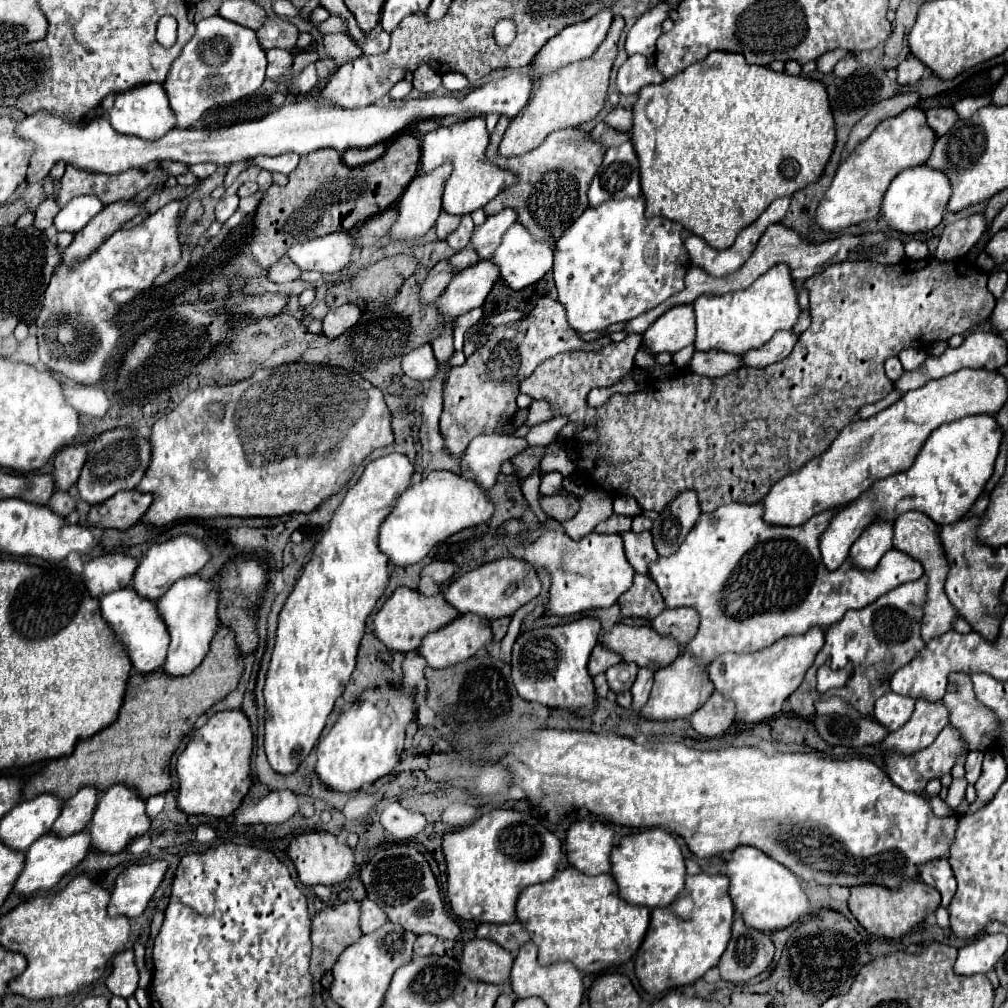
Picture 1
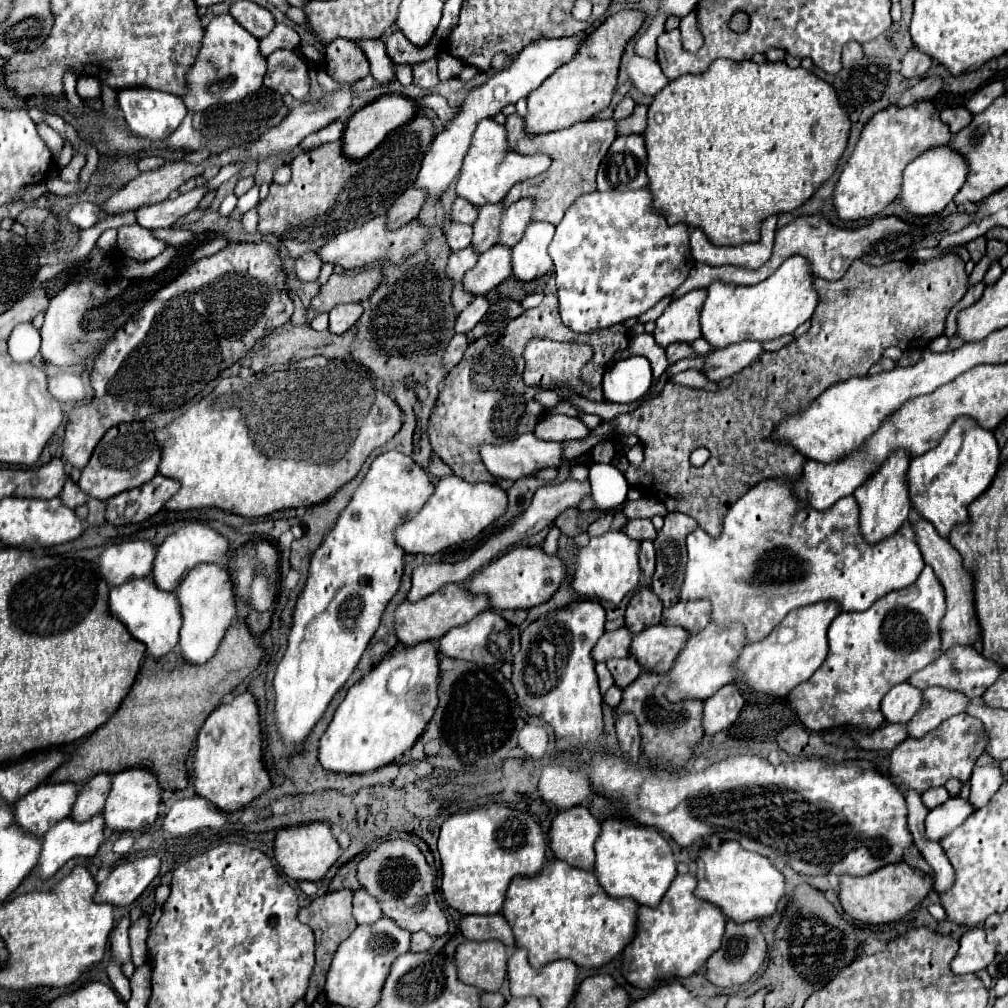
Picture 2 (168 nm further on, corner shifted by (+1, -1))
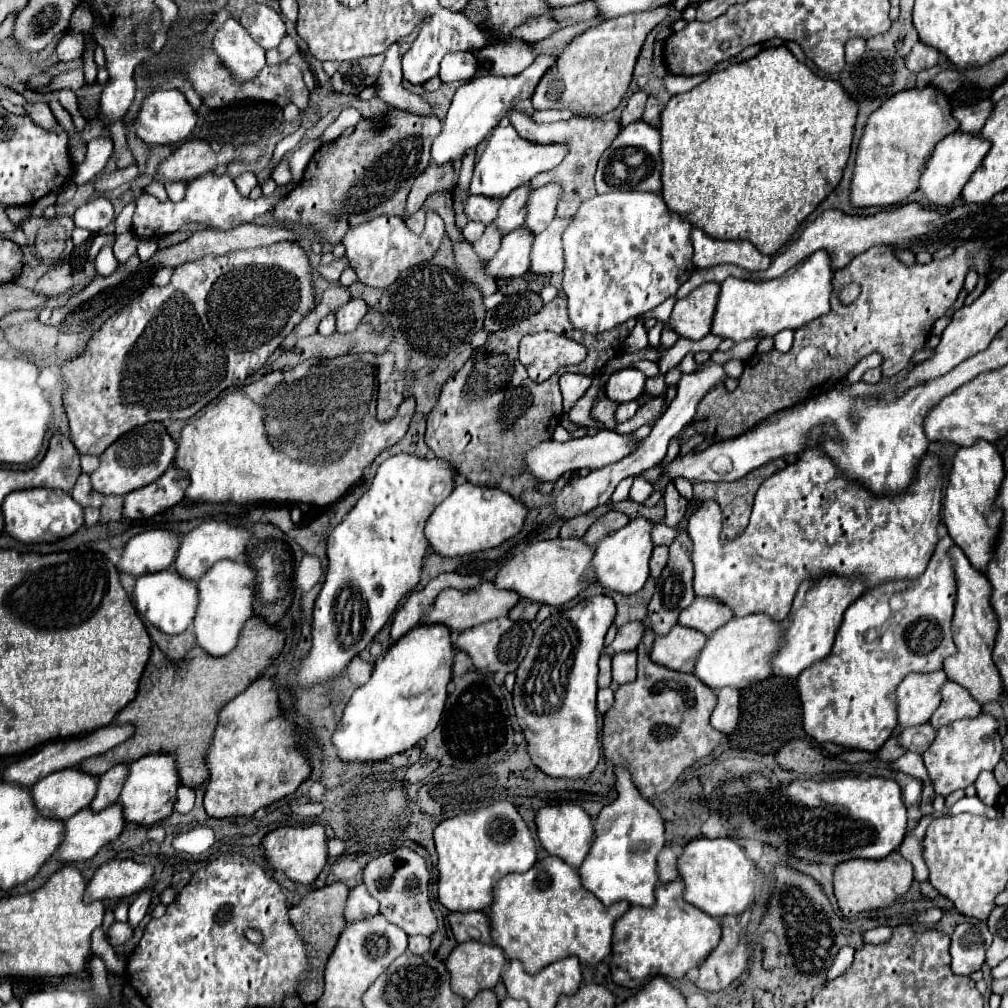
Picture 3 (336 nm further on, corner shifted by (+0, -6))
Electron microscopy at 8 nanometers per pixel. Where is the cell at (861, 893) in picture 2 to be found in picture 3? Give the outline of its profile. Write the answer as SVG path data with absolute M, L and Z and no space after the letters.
M893 851L889 857L881 861L867 861L867 859L853 859L835 867L835 897L839 909L845 917L855 917L863 911L885 909L895 905L911 887L913 883L913 865L901 857L899 851Z

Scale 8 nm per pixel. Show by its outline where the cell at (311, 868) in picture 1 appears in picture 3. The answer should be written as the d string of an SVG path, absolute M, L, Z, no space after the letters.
M315 823L309 827L281 827L265 835L263 849L269 865L277 871L283 871L291 881L311 885L327 863L327 835L325 827Z

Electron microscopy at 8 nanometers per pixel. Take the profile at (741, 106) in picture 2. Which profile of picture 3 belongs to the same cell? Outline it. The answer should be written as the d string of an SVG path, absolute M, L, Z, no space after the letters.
M787 47L777 49L763 49L757 57L749 61L735 63L725 71L715 71L703 83L693 87L689 93L681 93L669 99L669 103L661 111L661 195L669 207L669 211L689 219L695 227L701 227L709 237L723 239L723 241L751 241L761 253L773 255L787 243L787 239L795 233L799 223L839 185L843 169L847 165L851 153L851 139L855 131L855 117L857 117L857 103L845 93L845 89L837 81L817 77L805 63L797 61L795 55Z

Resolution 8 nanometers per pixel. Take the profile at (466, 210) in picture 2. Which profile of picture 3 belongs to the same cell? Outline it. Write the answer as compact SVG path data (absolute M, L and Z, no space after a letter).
M471 195L465 203L465 215L469 221L481 221L489 225L497 215L499 199L485 199L483 195Z

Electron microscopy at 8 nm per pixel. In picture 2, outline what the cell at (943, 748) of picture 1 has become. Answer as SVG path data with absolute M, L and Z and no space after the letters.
M958 714L942 722L936 730L922 738L908 738L892 750L890 756L890 774L900 778L908 790L926 792L928 788L944 786L950 778L966 782L974 768L974 762L980 754L986 752L988 736L978 718L968 714Z

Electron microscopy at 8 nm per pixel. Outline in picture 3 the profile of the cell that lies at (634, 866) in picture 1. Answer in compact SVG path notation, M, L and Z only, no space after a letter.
M625 765L615 767L615 777L615 789L619 797L601 809L595 821L595 841L587 859L579 867L579 875L583 885L605 905L629 901L631 905L653 907L655 887L659 883L657 855L665 845L663 819L657 809L641 797Z

